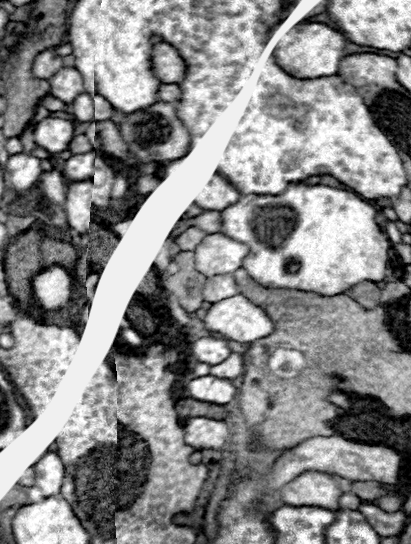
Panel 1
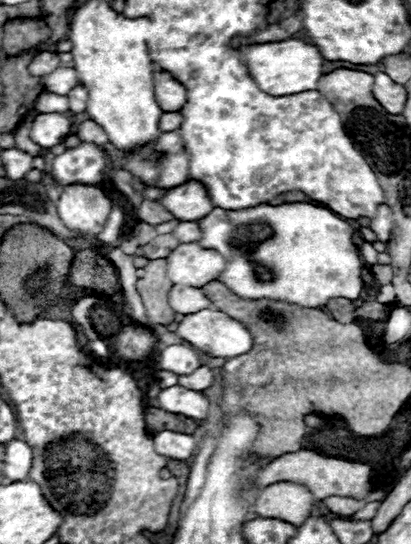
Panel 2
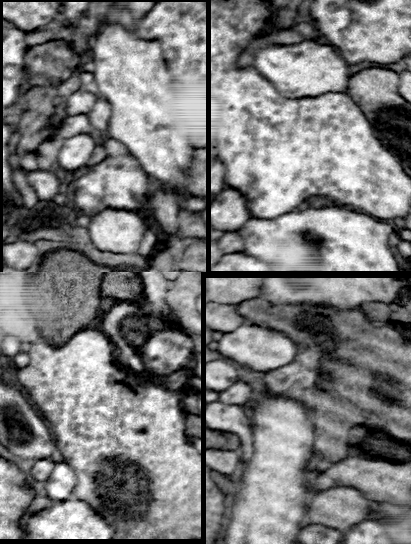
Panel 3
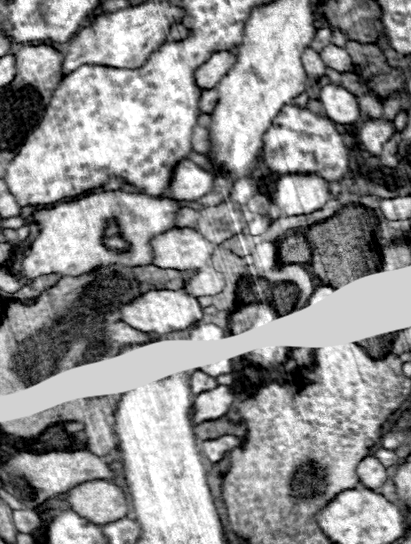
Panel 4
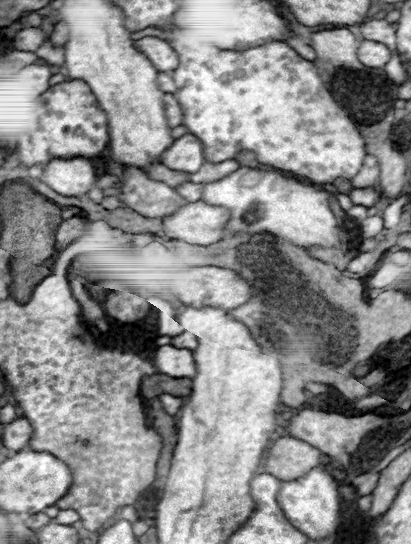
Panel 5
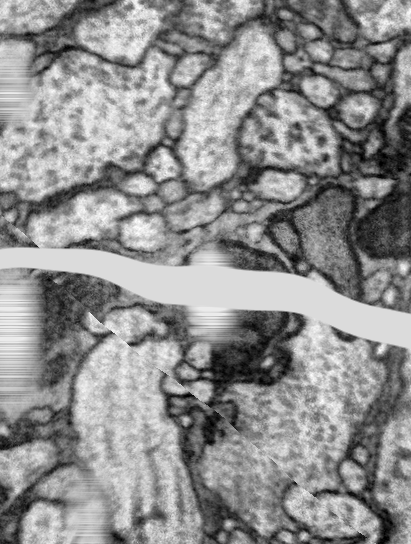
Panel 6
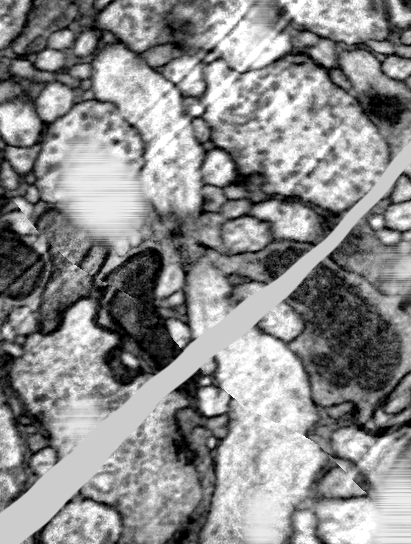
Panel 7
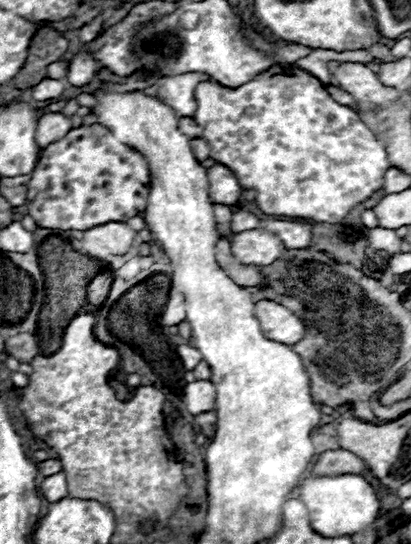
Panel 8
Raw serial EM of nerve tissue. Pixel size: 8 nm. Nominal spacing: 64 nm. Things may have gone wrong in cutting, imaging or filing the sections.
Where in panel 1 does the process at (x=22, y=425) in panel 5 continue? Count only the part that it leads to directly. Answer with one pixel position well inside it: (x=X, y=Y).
(x=50, y=475)

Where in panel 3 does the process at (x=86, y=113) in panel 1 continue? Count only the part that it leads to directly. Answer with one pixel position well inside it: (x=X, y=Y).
(x=99, y=117)

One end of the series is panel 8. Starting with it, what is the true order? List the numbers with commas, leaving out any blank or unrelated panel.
8, 7, 6, 5, 4, 3, 2, 1

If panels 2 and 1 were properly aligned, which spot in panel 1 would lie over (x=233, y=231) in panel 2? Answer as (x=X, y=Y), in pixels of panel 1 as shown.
(x=262, y=218)

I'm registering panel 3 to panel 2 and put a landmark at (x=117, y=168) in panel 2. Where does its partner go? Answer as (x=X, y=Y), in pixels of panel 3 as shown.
(x=145, y=187)

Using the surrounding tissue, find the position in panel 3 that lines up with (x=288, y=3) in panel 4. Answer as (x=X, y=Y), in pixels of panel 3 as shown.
(x=121, y=47)

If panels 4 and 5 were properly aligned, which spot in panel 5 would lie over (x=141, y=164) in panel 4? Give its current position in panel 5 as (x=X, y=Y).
(x=228, y=140)

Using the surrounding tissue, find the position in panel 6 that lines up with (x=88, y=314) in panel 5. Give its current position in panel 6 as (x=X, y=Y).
(x=282, y=347)

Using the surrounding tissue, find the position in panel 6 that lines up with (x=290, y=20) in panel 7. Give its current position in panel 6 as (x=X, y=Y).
(x=81, y=10)

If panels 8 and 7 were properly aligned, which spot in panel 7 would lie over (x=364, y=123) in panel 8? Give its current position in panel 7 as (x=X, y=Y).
(x=368, y=114)

